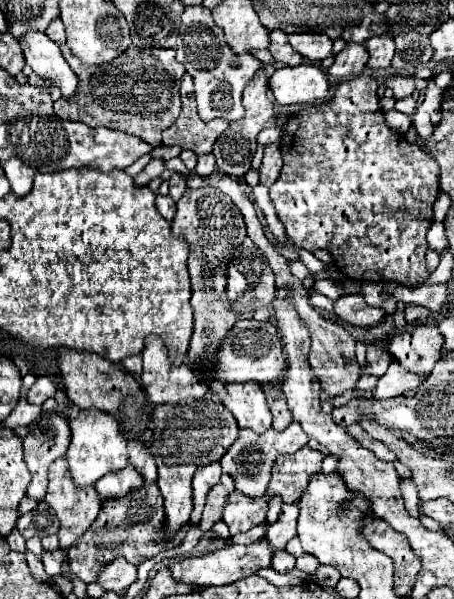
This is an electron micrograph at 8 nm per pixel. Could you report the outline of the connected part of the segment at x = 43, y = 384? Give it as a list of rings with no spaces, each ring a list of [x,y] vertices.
[[[38,377],[36,383],[28,389],[26,393],[26,401],[30,403],[36,403],[36,405],[42,405],[48,397],[52,397],[56,393],[56,385],[48,379],[48,377]]]

